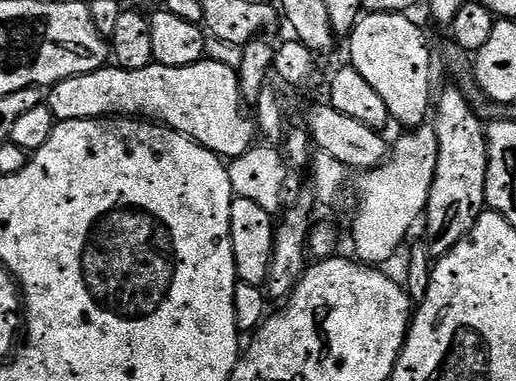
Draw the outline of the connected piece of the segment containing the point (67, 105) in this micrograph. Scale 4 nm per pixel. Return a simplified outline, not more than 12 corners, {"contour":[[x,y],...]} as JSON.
{"contour":[[210,58],[50,85],[60,120],[162,121],[220,158],[256,143],[239,74]]}

